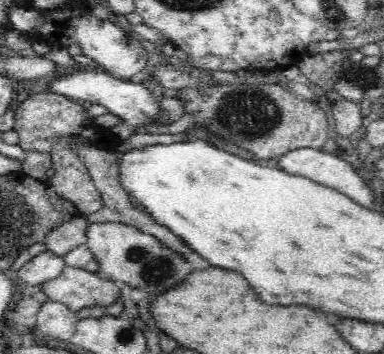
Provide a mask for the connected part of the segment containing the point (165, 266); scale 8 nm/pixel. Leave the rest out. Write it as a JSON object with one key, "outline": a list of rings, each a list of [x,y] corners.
{"outline":[[[90,223],[87,228],[87,246],[93,251],[100,266],[97,277],[123,283],[149,296],[161,296],[171,288],[179,288],[179,284],[187,282],[193,272],[193,266],[179,252],[167,247],[156,236],[128,224]]]}

